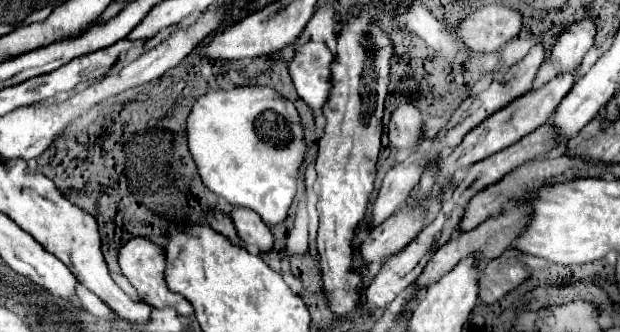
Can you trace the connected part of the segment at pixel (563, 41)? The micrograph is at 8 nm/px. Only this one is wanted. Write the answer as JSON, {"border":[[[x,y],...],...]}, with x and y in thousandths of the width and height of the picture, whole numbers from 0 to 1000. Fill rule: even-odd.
{"border":[[[945,51],[935,63],[926,63],[897,123],[890,148],[890,172],[903,184],[903,214],[923,214],[935,196],[945,154],[955,142],[961,105],[958,57]]]}

